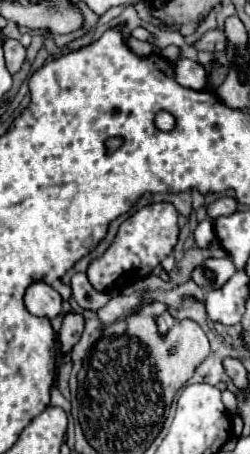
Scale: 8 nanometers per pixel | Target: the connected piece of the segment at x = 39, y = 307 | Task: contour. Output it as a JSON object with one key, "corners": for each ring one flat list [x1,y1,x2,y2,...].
{"corners":[[43,282,31,284,31,288,25,294,27,310,35,316,41,316,41,318,53,320,55,316,59,316,61,304,63,304,63,300,61,300,59,292,55,292,51,286,47,286]]}

